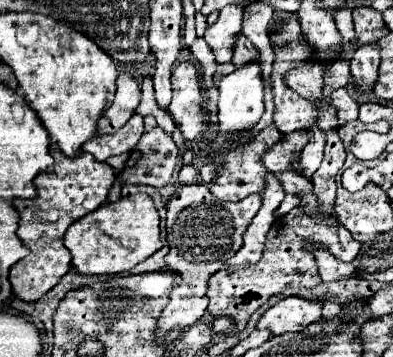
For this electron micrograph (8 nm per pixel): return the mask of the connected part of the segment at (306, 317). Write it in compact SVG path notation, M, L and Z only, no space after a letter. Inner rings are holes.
M285 297L265 311L257 329L269 329L271 335L301 331L321 319L321 301L307 301L299 297Z

